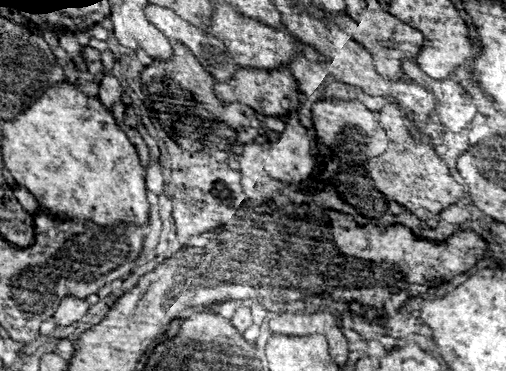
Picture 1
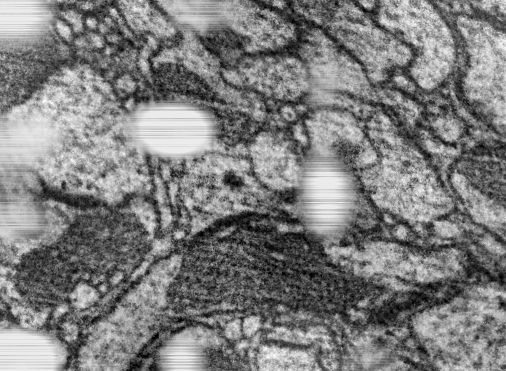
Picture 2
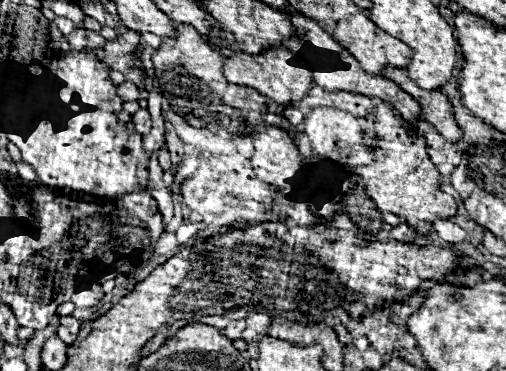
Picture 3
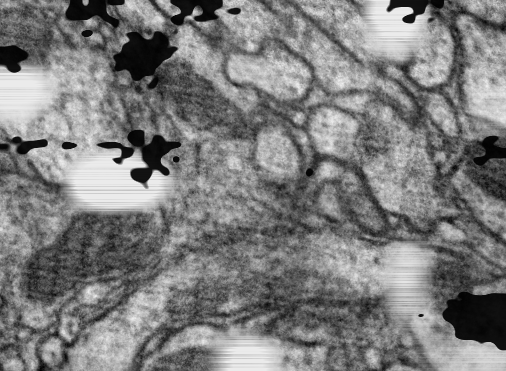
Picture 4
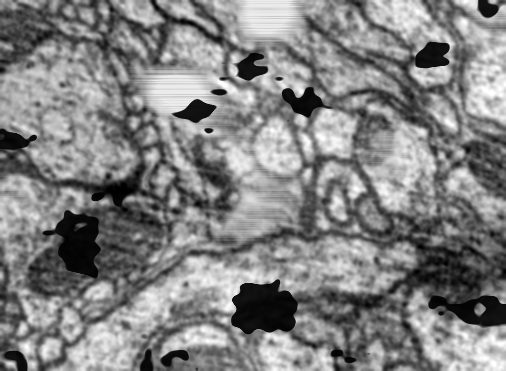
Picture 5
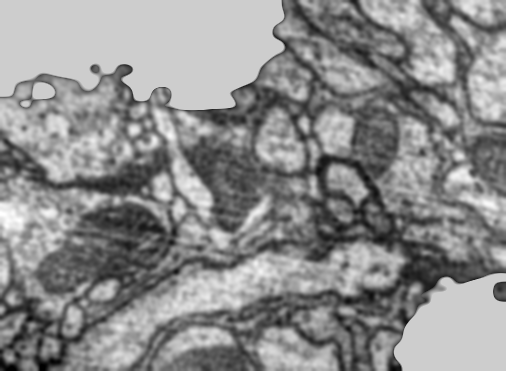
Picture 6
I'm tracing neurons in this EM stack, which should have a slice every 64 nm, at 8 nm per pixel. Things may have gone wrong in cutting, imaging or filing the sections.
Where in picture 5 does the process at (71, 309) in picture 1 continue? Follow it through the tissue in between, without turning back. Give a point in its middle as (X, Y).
(102, 291)

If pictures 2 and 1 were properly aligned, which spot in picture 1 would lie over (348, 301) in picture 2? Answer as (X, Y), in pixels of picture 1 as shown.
(357, 289)

